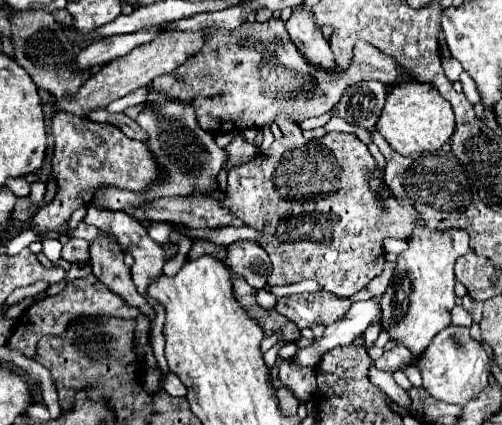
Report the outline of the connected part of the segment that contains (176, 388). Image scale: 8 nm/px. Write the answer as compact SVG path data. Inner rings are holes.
M169 373L165 379L163 379L163 389L171 395L171 397L185 397L187 395L187 389L181 385L181 381Z

